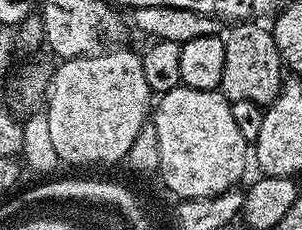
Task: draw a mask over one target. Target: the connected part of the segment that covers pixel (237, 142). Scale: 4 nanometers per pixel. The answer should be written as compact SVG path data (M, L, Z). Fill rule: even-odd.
M179 87L161 94L152 109L152 124L156 127L156 139L160 142L160 176L175 193L175 198L215 197L235 188L246 173L248 142L232 119L230 102L221 92L213 89L187 89Z

